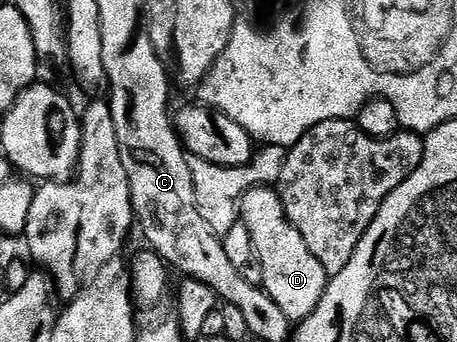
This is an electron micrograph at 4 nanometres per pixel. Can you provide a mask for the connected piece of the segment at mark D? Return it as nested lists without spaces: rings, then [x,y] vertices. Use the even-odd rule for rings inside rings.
[[[272,186],[250,189],[240,199],[238,216],[246,230],[250,230],[250,238],[254,238],[254,250],[258,254],[258,262],[262,262],[264,291],[278,302],[286,318],[293,322],[306,319],[328,289],[330,277],[322,270],[322,262],[310,254],[310,246],[302,242],[302,234],[298,234],[286,218],[279,191]]]

